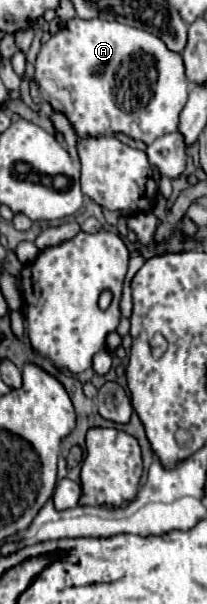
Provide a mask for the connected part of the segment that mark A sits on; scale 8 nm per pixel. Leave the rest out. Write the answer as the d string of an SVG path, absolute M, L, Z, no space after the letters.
M71 18L47 44L41 46L41 52L35 60L35 80L39 82L41 78L51 78L59 88L69 88L73 112L67 118L79 138L123 132L133 140L141 140L145 144L151 144L155 138L177 130L179 112L187 102L189 88L181 54L171 52L163 44L163 40L147 30L99 18Z

